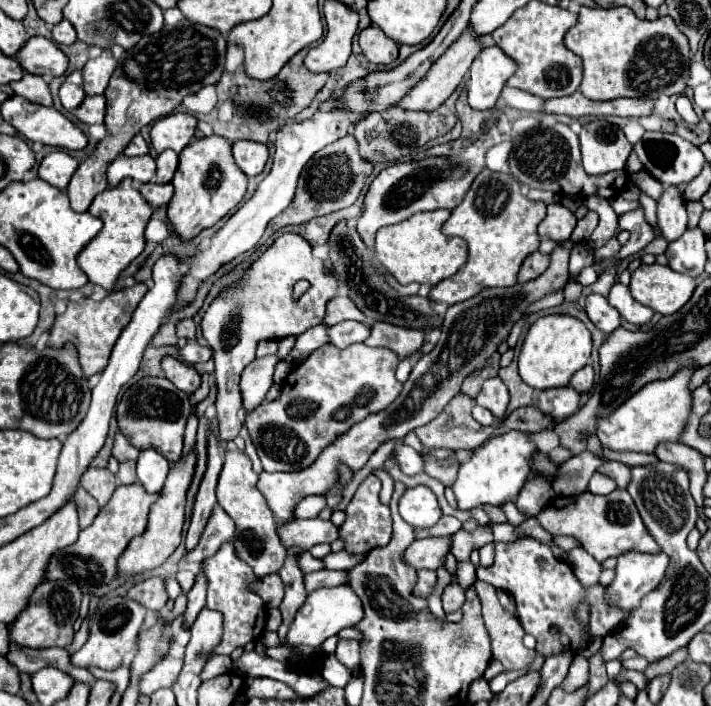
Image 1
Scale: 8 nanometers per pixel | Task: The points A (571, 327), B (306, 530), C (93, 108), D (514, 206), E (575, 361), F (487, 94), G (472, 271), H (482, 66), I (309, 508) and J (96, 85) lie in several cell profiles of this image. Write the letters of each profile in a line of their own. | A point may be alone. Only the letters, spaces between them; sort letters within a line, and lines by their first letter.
A E
B
C
D G
F H
I
J

